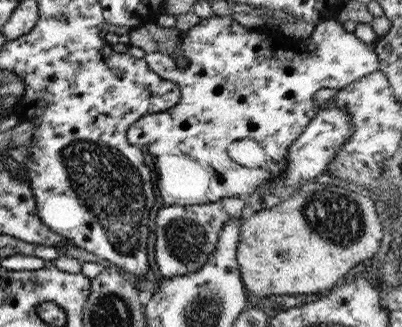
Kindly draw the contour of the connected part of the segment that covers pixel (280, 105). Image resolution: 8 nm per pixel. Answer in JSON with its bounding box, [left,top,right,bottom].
[126,16,378,206]

